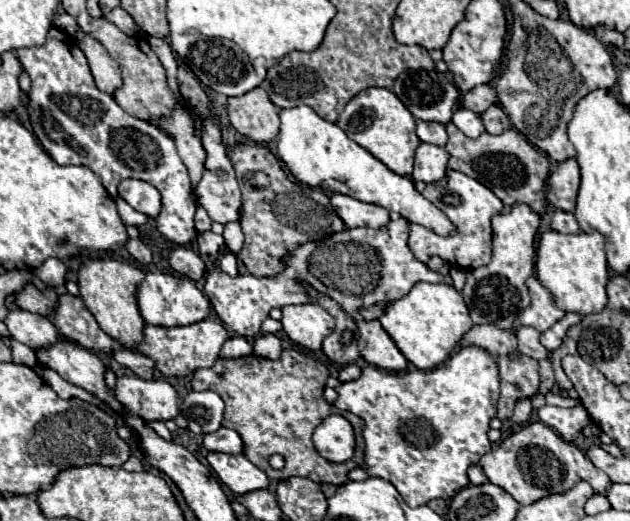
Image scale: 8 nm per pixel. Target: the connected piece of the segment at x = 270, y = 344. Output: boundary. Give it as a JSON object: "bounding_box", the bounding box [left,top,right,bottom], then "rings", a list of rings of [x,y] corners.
{"bounding_box":[254,334,282,360],"rings":[[[264,334],[264,336],[256,338],[256,342],[254,342],[254,354],[256,356],[278,360],[280,350],[282,350],[282,340],[278,336],[274,336],[274,334]]]}

